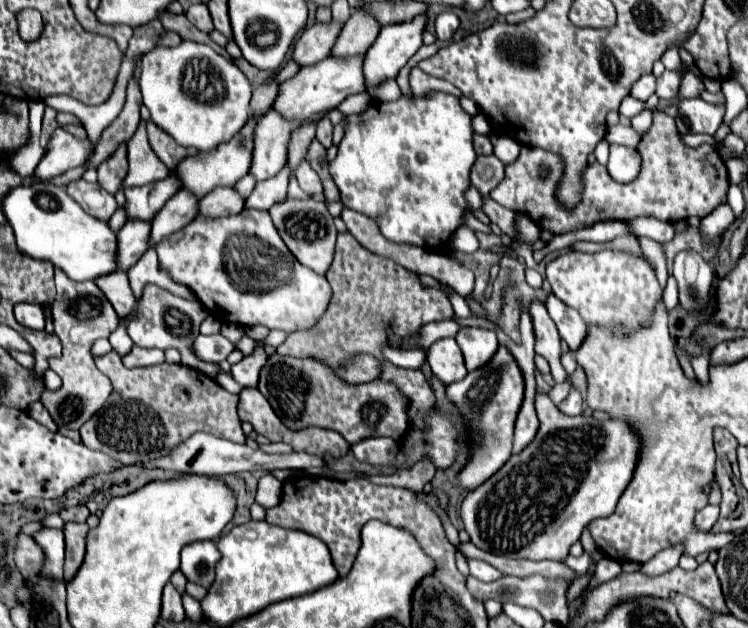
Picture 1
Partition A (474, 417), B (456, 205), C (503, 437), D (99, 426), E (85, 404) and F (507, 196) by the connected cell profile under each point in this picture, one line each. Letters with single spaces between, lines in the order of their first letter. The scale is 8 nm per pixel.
A C
B
D
E
F

